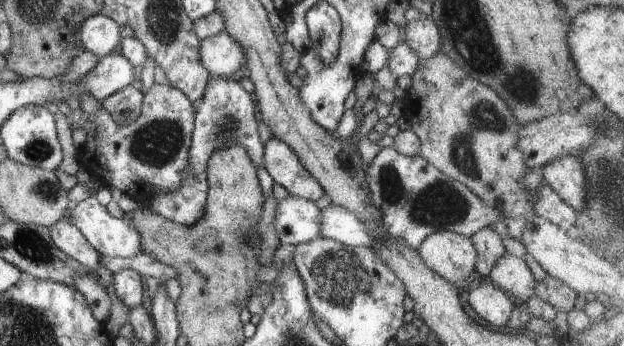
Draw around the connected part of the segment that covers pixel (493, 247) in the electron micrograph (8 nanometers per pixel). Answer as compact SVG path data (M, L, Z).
M487 227L478 230L470 239L475 245L476 256L476 272L481 277L490 276L491 269L495 266L498 258L505 254L505 248L501 241L500 235L496 228Z

